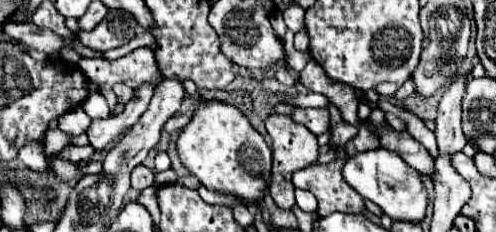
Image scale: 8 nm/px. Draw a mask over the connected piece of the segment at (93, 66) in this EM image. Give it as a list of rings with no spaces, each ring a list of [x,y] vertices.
[[[150,47],[136,49],[116,61],[80,59],[78,67],[82,67],[82,73],[98,85],[126,83],[130,87],[142,87],[144,83],[156,85],[162,81],[162,71],[158,71],[158,61]]]

